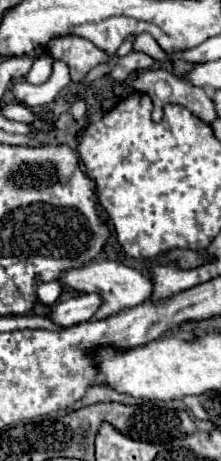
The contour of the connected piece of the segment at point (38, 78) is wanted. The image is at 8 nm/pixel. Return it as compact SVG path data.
M38 55L30 73L26 75L26 81L32 85L42 85L50 79L52 75L52 59L48 55Z

